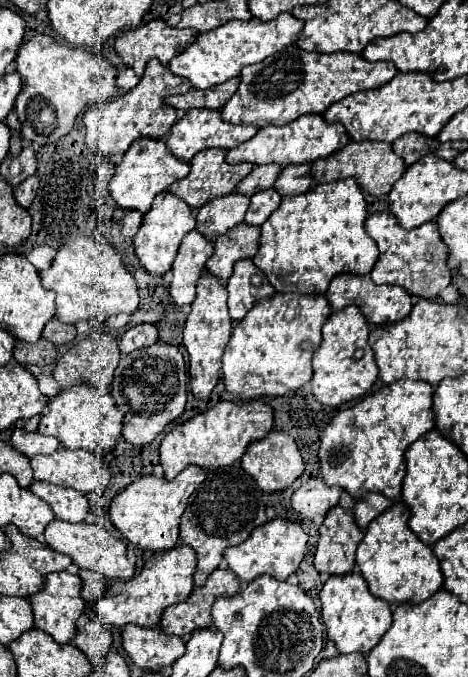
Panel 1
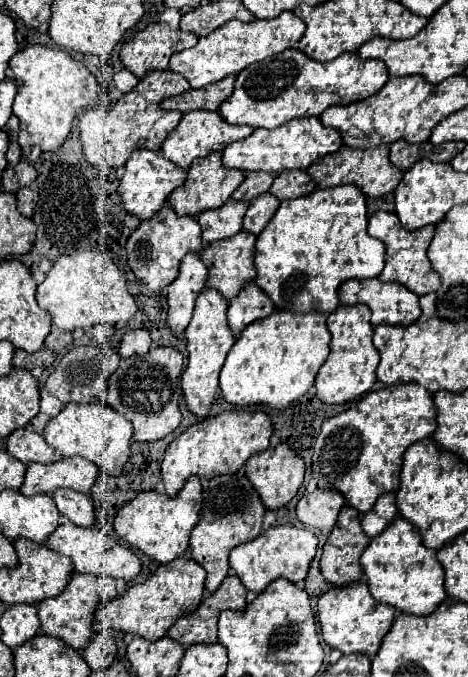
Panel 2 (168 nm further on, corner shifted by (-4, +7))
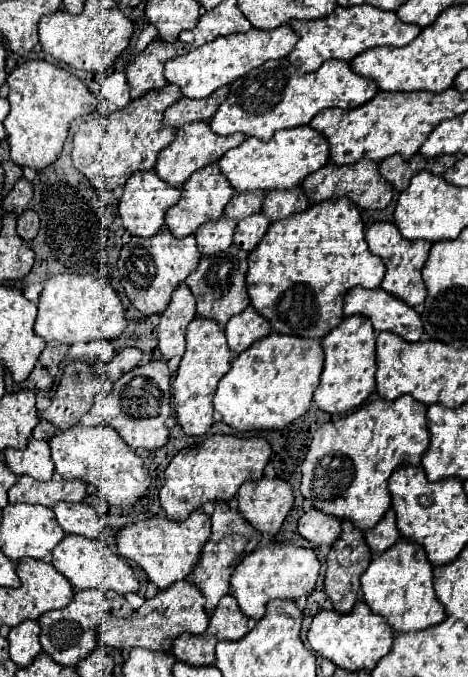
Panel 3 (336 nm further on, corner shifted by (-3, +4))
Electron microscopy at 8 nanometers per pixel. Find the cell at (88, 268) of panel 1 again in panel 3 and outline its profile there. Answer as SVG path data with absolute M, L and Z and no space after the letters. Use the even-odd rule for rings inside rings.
M54 275L44 283L44 291L38 301L38 317L34 323L36 335L44 341L60 341L66 345L72 343L90 343L96 339L112 341L122 335L126 329L126 317L122 301L110 283L96 279L94 275Z

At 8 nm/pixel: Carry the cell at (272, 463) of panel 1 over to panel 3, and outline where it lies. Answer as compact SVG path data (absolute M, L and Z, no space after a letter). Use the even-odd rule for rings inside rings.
M258 479L248 481L238 491L240 515L260 533L272 539L282 529L288 511L294 505L292 487L284 479Z

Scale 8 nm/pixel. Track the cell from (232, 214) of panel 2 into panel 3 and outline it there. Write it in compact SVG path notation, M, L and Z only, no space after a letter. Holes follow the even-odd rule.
M226 217L200 225L196 231L196 243L202 257L226 251L232 245L234 229L236 229L236 221L226 219Z

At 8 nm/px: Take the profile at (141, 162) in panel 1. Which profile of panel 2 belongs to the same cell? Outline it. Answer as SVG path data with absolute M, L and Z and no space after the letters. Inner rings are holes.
M141 148L141 150L133 152L133 156L129 156L129 160L125 164L125 172L119 182L119 196L129 214L135 214L141 220L147 220L147 218L155 216L155 212L165 204L169 194L177 186L181 186L185 182L185 178L187 178L187 172L183 168L177 168L177 164L173 164L171 160L167 160L161 150L149 152L145 148Z

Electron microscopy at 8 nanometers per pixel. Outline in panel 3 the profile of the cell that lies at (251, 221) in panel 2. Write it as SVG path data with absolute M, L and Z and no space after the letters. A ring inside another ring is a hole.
M254 213L254 215L246 217L246 219L242 219L238 223L238 227L236 227L234 243L240 249L244 249L244 251L250 253L260 243L260 239L264 237L268 225L270 225L270 221L262 213Z

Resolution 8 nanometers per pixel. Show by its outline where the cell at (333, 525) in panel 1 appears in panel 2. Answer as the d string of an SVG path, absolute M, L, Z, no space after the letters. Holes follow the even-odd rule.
M343 506L319 560L323 578L333 586L361 580L363 572L359 558L369 540L371 538L365 536L361 528L359 512L353 506Z

